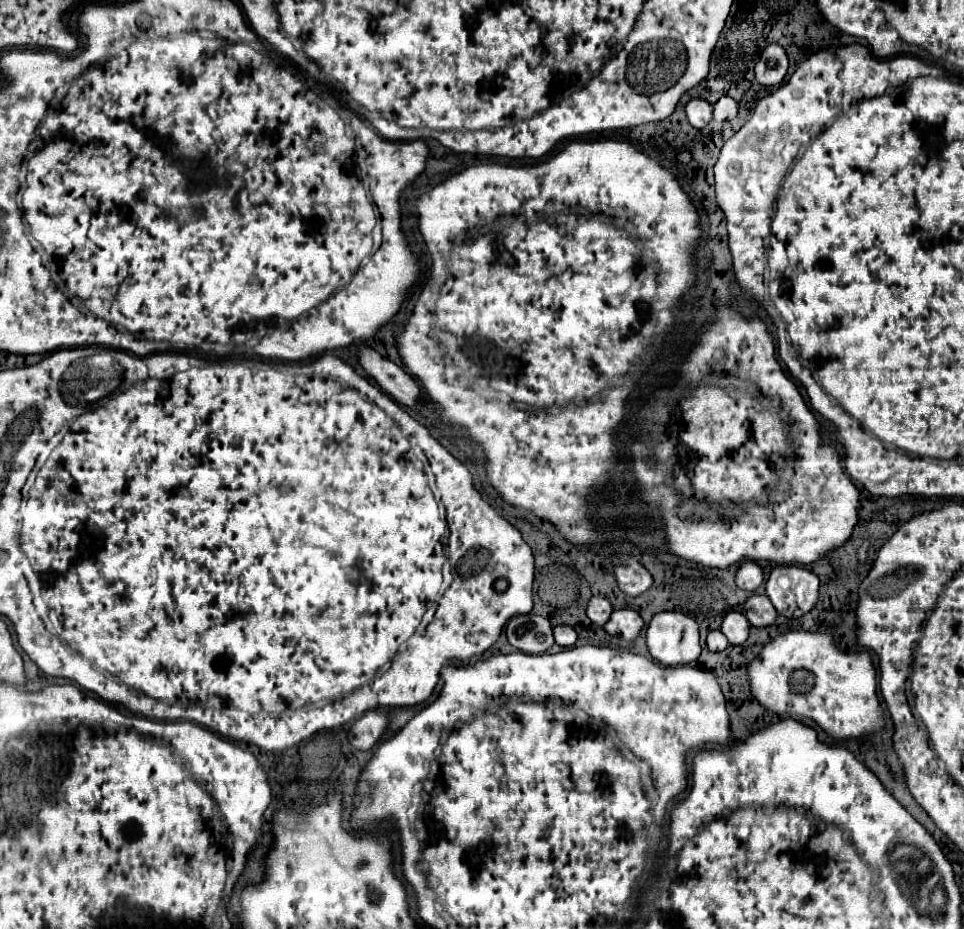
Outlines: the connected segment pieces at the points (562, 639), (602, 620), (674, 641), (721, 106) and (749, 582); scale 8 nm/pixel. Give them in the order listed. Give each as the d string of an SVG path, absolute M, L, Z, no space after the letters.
M557 625L553 629L553 635L555 635L555 643L561 647L573 647L577 643L577 631L569 625Z
M591 597L589 605L587 605L587 617L595 623L595 625L605 625L609 621L609 615L613 613L613 607L607 599L603 597Z
M675 611L657 613L647 627L647 647L649 647L651 657L663 665L693 663L701 655L699 625L693 625L693 617L689 617L685 613L675 613Z
M721 97L715 105L713 105L713 119L715 121L731 121L737 117L737 101L731 97Z
M743 563L737 571L737 577L735 577L735 583L739 589L743 591L757 591L759 585L763 583L763 571L757 563Z

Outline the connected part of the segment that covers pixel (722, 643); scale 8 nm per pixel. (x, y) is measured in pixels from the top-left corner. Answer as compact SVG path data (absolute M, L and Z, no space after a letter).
M711 631L707 635L707 647L709 647L709 651L725 651L727 645L729 645L729 641L727 641L727 637L721 631Z

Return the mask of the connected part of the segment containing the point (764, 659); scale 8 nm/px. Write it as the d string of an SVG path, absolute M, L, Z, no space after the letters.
M791 631L769 645L763 647L759 657L749 665L749 683L753 697L775 713L787 713L797 719L813 719L821 729L831 733L835 739L859 737L865 733L879 731L883 721L883 711L879 707L879 699L875 693L875 667L867 651L845 653L837 649L829 635L823 633L807 633L807 631Z

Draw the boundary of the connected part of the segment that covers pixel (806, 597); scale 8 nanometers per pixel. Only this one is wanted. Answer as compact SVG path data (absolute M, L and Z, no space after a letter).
M797 565L775 567L765 583L767 597L779 615L797 619L809 613L819 601L819 579Z

